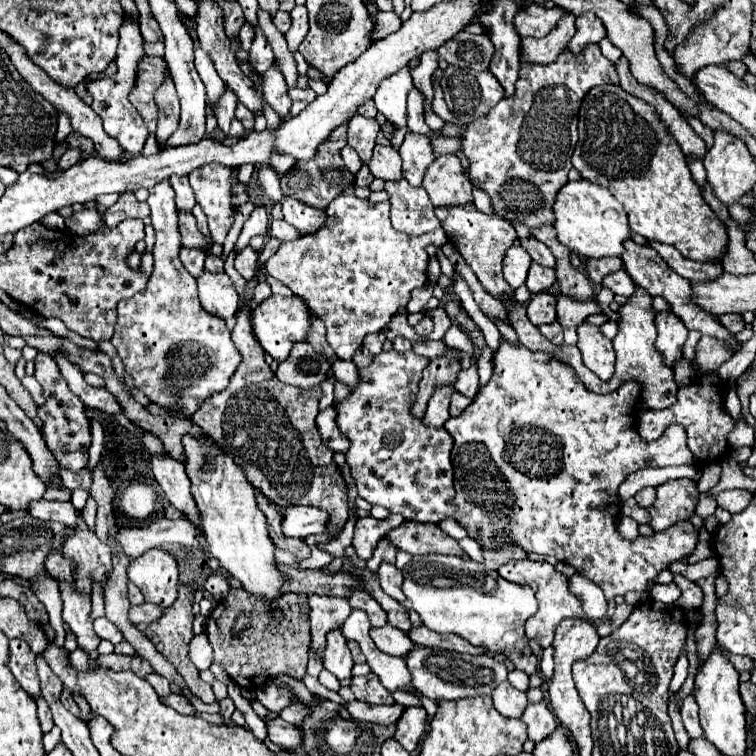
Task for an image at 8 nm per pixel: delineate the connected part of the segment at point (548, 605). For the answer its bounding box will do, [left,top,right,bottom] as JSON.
[498,560,586,648]

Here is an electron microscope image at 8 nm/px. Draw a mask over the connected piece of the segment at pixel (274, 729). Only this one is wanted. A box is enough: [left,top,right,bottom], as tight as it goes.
[268,716,302,750]

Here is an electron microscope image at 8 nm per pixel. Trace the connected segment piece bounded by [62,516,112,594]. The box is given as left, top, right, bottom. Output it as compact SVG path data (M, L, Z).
M78 518L78 524L74 524L74 534L68 536L62 544L62 552L76 560L78 572L76 572L76 586L80 592L90 594L90 582L96 578L98 582L104 580L104 574L112 568L110 546L102 544L94 530L90 530L84 522L84 518Z

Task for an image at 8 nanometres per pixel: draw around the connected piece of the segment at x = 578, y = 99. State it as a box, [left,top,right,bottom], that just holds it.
[462,44,618,228]

